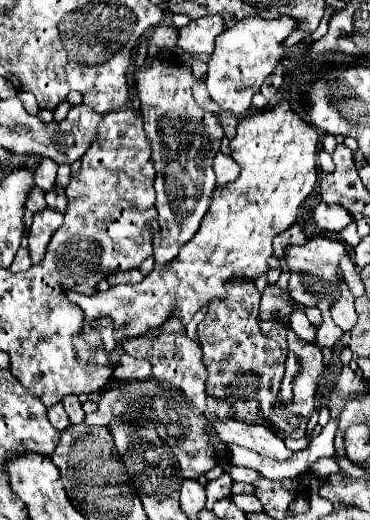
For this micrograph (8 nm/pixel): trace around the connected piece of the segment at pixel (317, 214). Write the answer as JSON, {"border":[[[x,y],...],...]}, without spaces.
{"border":[[[317,204],[313,212],[313,220],[319,228],[329,230],[329,232],[339,232],[343,226],[353,222],[351,214],[341,206],[341,204]]]}

